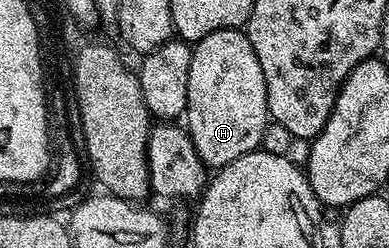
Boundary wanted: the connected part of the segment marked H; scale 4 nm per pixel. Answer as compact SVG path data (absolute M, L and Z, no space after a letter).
M218 30L194 43L189 64L189 96L185 129L197 148L197 156L209 168L218 168L245 156L250 150L260 149L259 141L269 121L267 113L267 89L257 52L249 44L246 33L238 30Z

